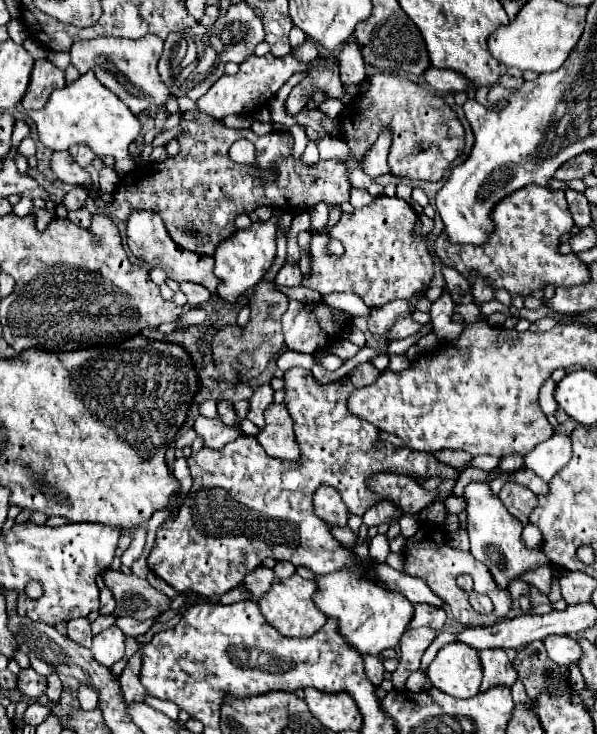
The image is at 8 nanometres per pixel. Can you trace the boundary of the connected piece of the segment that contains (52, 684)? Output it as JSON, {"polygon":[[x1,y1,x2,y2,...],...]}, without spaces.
{"polygon":[[56,674,48,676,48,690,46,690,46,696,50,700,50,706,58,706,60,704,60,694,62,694,62,682]]}

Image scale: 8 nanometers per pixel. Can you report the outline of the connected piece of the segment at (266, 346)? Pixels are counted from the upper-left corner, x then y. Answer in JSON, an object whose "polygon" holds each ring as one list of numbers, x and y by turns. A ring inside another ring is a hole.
{"polygon":[[258,282,256,290,250,298,250,322,248,326,240,328,236,326,224,326,216,332,212,340,212,358,216,368,226,380,234,380,236,384,250,382,256,378,268,362,278,356,280,348,284,346,284,336,282,336,282,324,280,318,288,308,288,298,276,288,274,282]]}

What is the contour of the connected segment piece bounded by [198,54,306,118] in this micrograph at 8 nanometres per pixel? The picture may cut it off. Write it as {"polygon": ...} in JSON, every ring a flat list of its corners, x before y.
{"polygon":[[272,54,266,56,250,56,250,60,240,64,238,74,228,76,224,74,202,98,198,98,198,108,212,116,212,118,224,118,228,114,244,114,250,112,262,104,266,104,278,90,280,86,294,74,304,70,306,64,296,60,294,56,284,56,284,58,276,58]]}

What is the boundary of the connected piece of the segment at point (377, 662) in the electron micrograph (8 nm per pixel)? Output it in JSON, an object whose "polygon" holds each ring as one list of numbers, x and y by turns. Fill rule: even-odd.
{"polygon":[[364,656,364,664,366,664,366,676,368,680,378,688,384,680,384,666,382,666,382,660,378,656]]}

